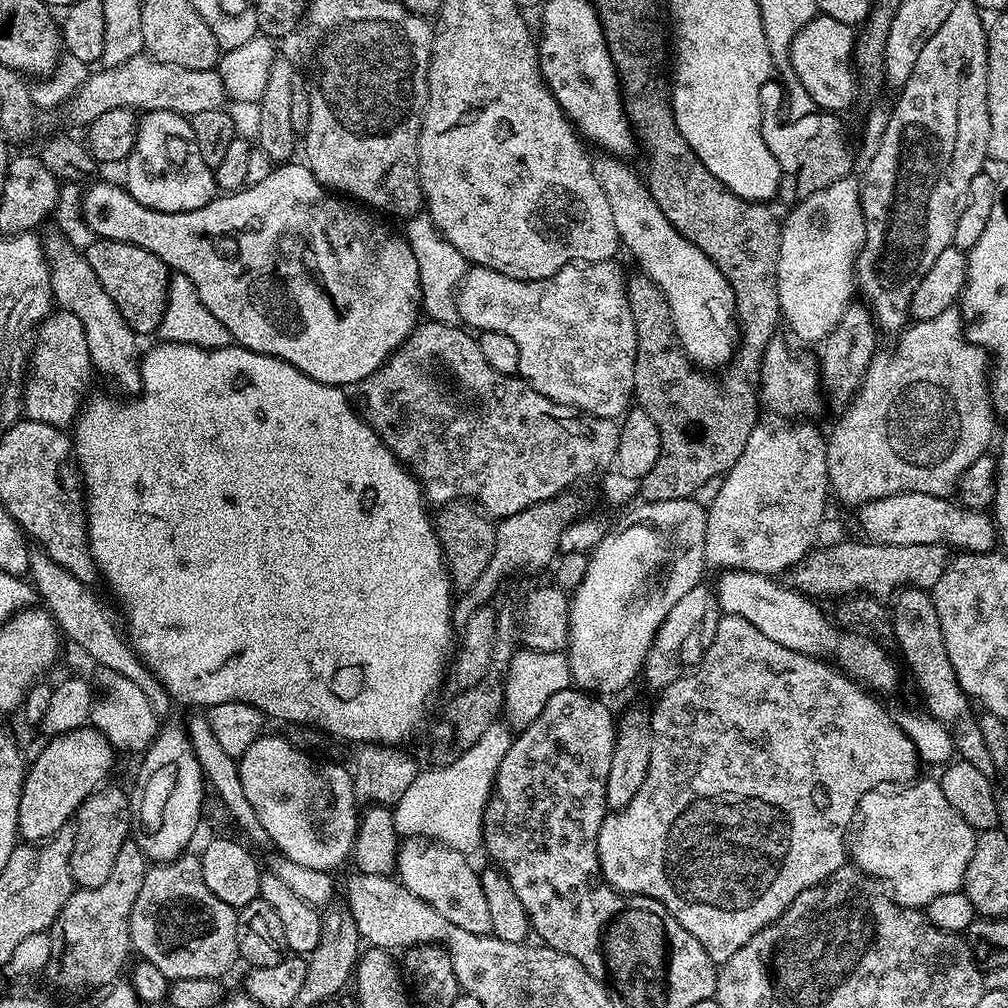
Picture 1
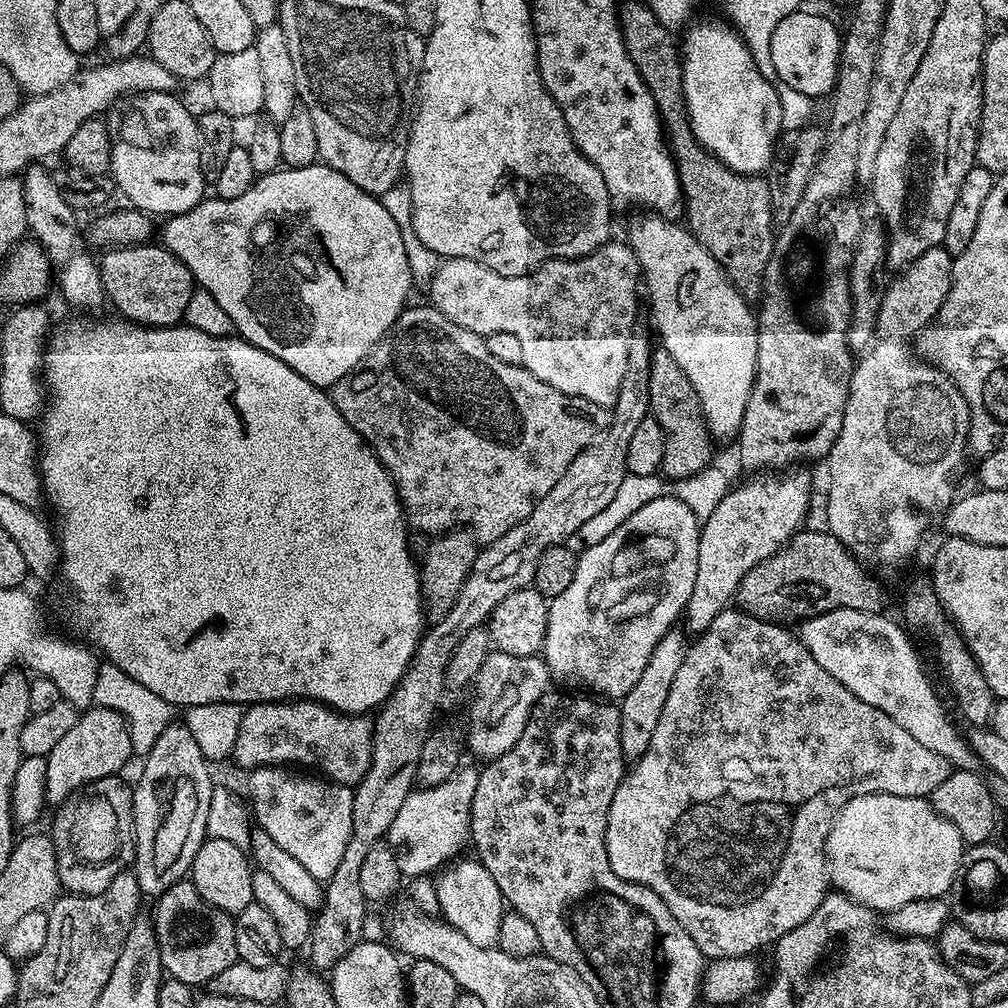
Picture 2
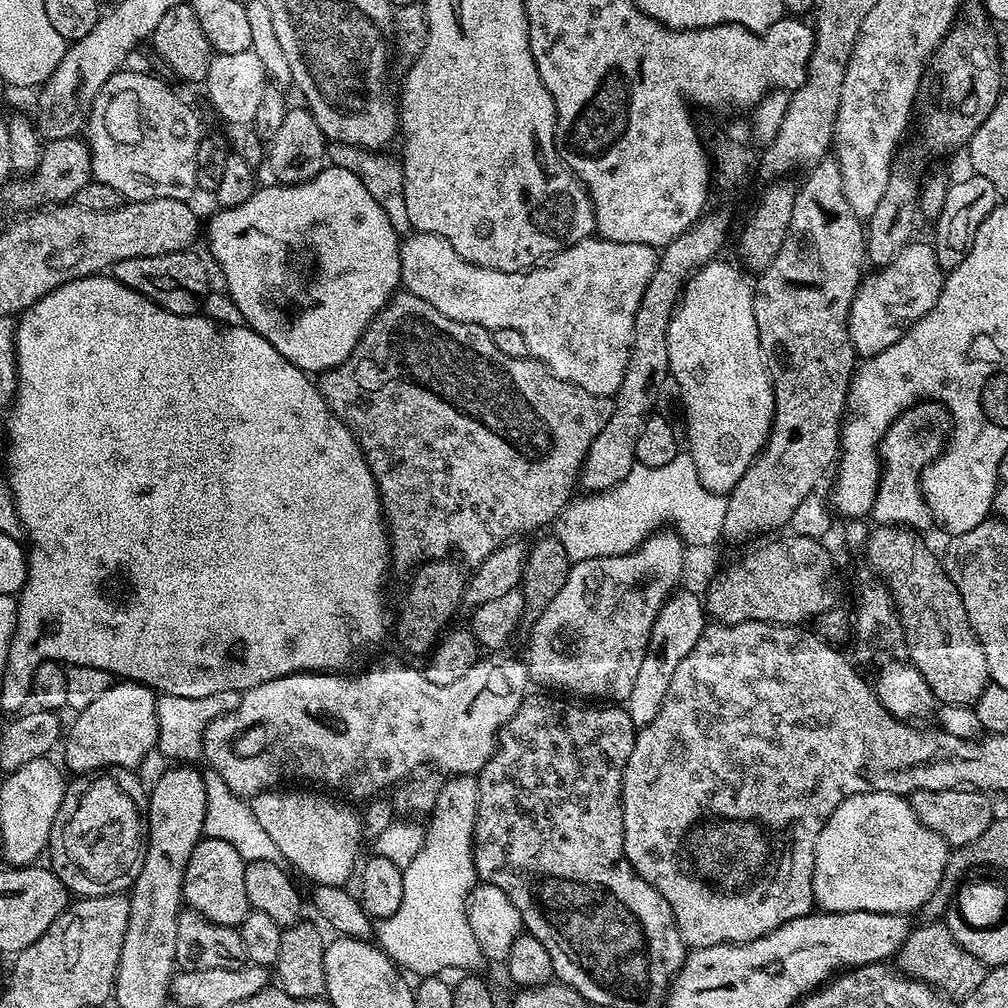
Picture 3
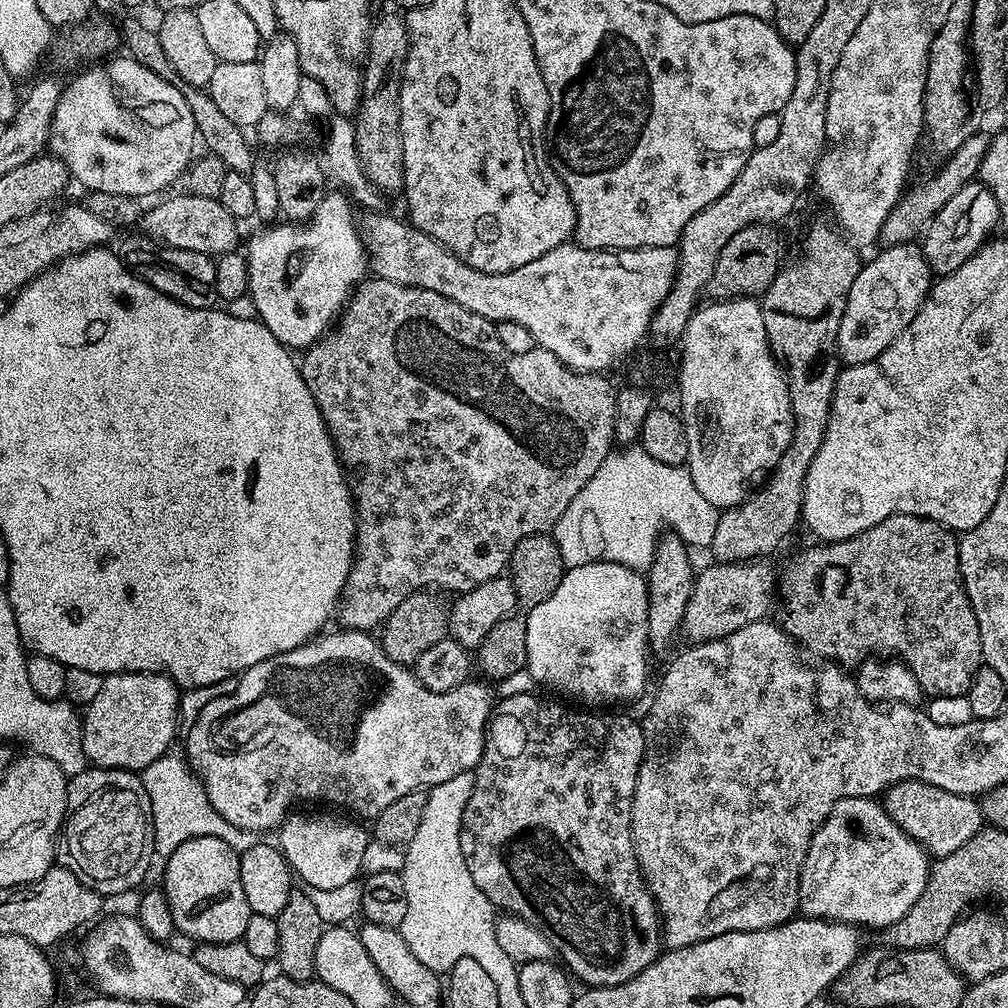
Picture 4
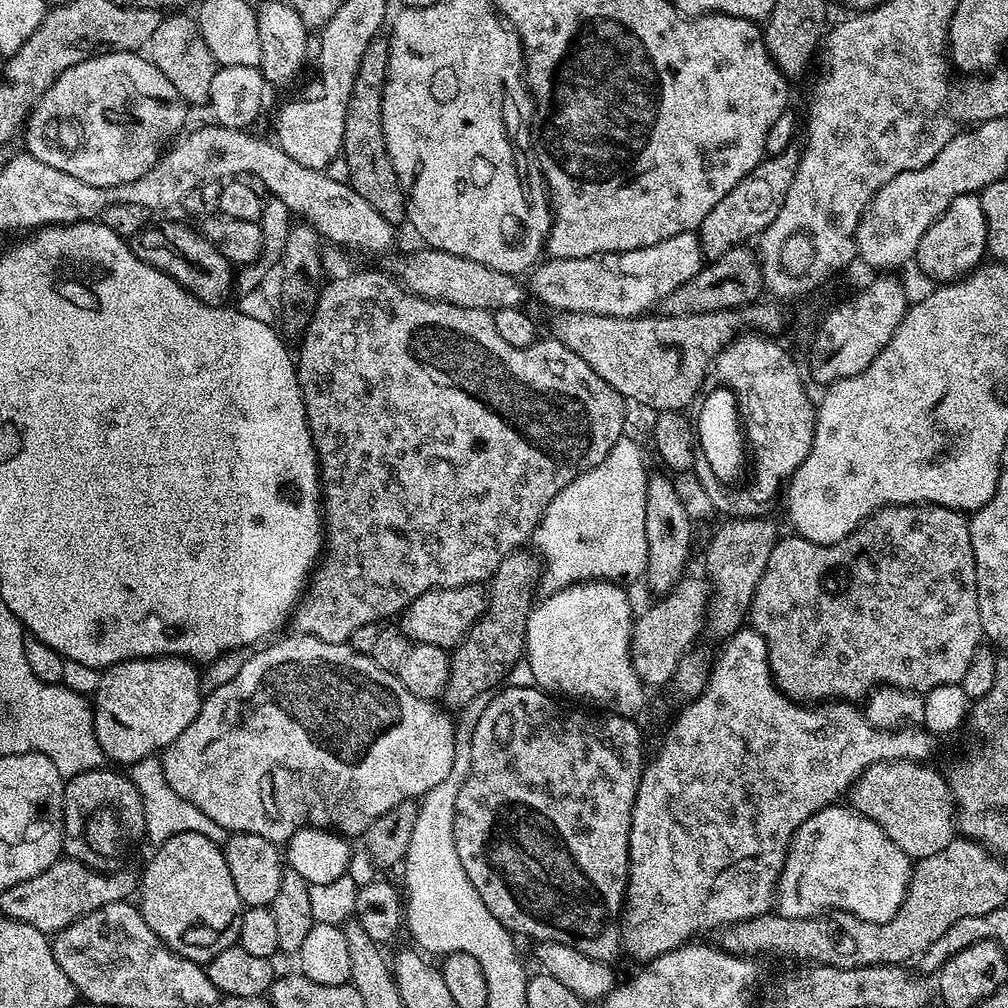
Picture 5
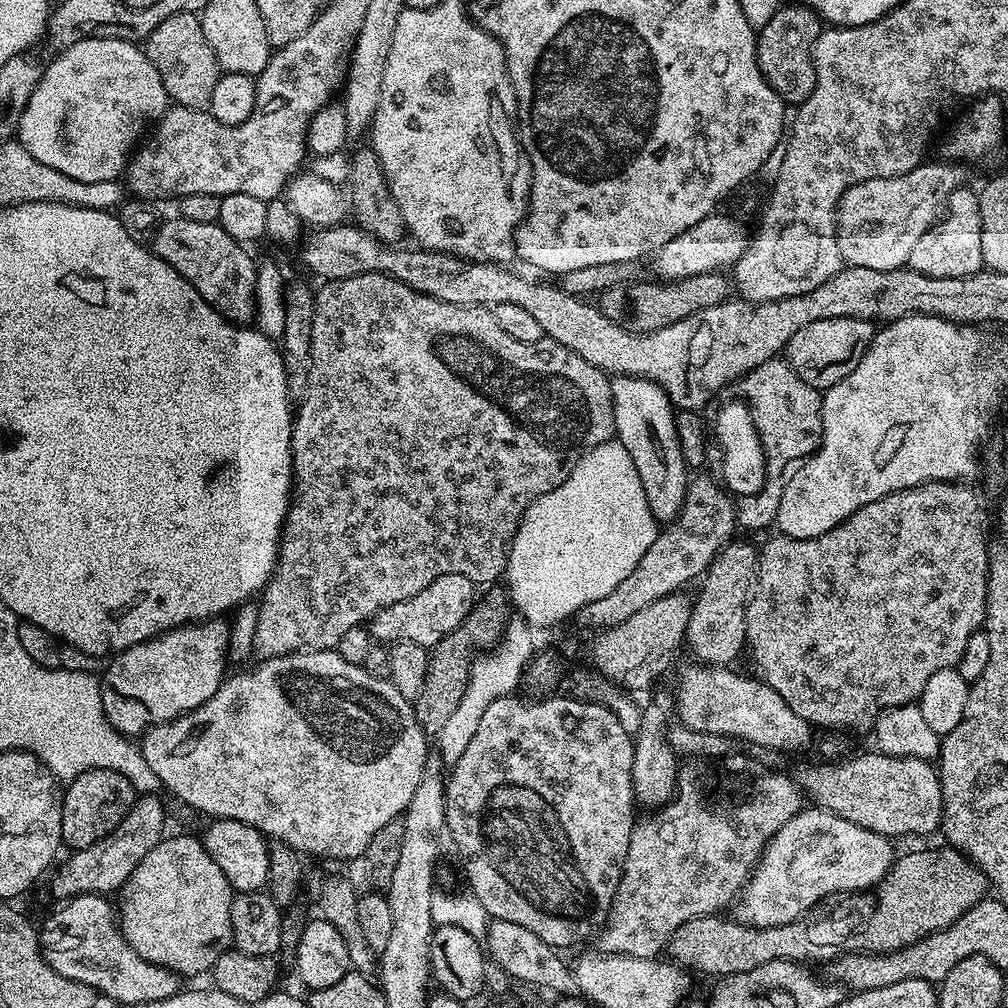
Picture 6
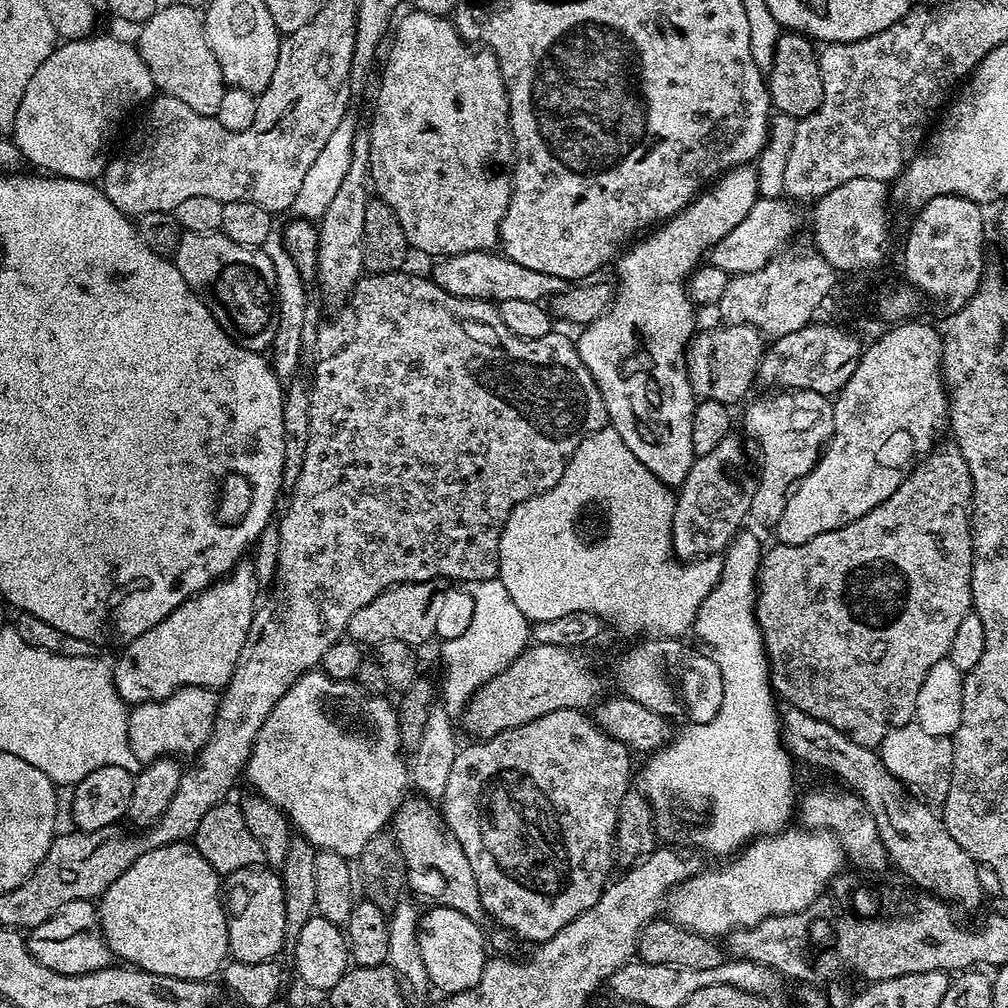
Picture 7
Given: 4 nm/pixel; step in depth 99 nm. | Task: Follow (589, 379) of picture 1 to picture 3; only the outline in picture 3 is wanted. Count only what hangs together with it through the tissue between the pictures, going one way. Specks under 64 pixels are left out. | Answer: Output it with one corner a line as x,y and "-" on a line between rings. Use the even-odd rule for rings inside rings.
413,231
403,237
400,245
400,282
410,294
422,298
422,302
430,302
430,306
434,306
434,310
438,310
438,314
446,314
446,318
454,318
458,322
466,322
467,324
477,324
489,330
493,328
518,330
518,334
522,334
522,338
526,338
528,356
531,359
539,360
541,364
545,364
558,378
562,378
574,386
582,386
582,390
595,396
609,398
615,397
618,386
622,386
622,374
626,374
626,362
632,353
632,335
634,334
634,318
638,314
638,302
642,302
642,294
646,294
646,288
650,286
650,280
654,278
657,267
657,249
638,242
610,242
599,238
589,238
569,248
563,248
561,252
555,252
547,260
523,272
490,270
466,262
458,254
458,250
454,250
454,246
450,246
450,242
446,242
446,238
435,236
429,232

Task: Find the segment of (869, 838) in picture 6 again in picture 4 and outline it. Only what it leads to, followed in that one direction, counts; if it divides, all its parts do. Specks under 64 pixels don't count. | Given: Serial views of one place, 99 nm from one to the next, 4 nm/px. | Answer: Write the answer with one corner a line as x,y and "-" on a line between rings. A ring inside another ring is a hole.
846,798
832,807
806,850
799,911
813,920
886,930
918,902
929,867
928,853
892,821
879,799

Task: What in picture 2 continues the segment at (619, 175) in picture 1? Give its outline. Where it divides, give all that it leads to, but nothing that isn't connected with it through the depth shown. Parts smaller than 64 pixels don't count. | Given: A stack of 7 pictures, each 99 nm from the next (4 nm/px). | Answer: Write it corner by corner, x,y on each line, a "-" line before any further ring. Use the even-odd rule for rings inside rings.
655,214
636,216
628,224
626,242
640,263
643,287
648,287
648,304
652,307
652,320
660,335
659,343
670,354
670,358
682,366
682,374
690,378
690,386
694,386
694,394
698,394
702,402
704,417
713,437
717,441
735,441
746,414
746,402
750,402
756,381
758,316
753,305
730,283
720,263
696,241
683,223
676,223
680,222

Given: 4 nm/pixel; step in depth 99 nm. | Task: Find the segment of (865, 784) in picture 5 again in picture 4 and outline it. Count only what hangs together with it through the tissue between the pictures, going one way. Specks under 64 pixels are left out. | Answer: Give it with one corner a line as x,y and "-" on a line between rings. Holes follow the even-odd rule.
907,780
892,785
883,793
882,803
892,821
912,840
917,840
932,858
954,854
954,850
970,842
970,838
974,838
974,834
978,834
978,830
985,823
979,799
950,794
950,790
930,786
930,782
921,780

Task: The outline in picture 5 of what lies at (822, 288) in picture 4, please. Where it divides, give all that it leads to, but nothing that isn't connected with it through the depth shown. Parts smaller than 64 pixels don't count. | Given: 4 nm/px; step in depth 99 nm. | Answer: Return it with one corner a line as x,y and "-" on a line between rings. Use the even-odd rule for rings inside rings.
728,518
723,522
725,524
713,534
704,552
703,569
710,581
706,632
719,642
727,641
729,636
745,627
752,595
762,578
762,570
766,570
766,562
770,562
770,550
774,550
778,539
772,518

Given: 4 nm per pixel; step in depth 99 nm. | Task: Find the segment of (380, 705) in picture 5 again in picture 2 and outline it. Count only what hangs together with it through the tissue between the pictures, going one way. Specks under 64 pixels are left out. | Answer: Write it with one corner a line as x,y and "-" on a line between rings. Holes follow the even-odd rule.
495,650
489,651
486,662
482,666
479,676
474,681
476,697
472,700
472,705
468,708
468,736
466,732
466,748
476,756
481,756
481,761
497,760
506,750
522,738
522,730
526,730
526,722
534,710
534,706
547,692
553,683
550,670
546,662
539,655
518,658
514,654
506,654
-
318,700
253,704
243,713
231,759
237,760
244,770
299,766
301,769
323,774
334,784
355,786
364,779
372,761
374,724
368,719
364,714
337,712

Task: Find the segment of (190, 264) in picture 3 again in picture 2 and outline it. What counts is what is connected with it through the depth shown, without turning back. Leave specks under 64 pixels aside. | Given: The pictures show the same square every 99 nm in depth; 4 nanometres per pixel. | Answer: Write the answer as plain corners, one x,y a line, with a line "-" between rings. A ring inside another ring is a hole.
156,242
129,244
109,248
101,256
98,263
104,295
121,317
150,328
170,328
185,319
194,281
188,267
169,248

